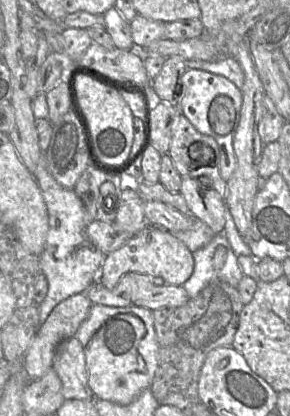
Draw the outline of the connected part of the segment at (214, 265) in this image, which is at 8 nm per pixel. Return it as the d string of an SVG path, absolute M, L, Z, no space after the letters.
M224 233L215 234L207 245L193 253L193 258L193 273L183 284L190 299L197 297L216 279L237 287L243 277L238 255Z

